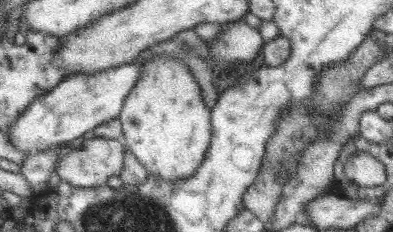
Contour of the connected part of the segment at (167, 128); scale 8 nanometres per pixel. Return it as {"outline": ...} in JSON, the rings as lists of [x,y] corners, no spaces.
{"outline":[[[154,57],[144,62],[144,74],[123,106],[122,138],[149,174],[168,182],[182,182],[196,176],[206,160],[214,139],[212,110],[206,106],[202,88],[185,60]]]}

